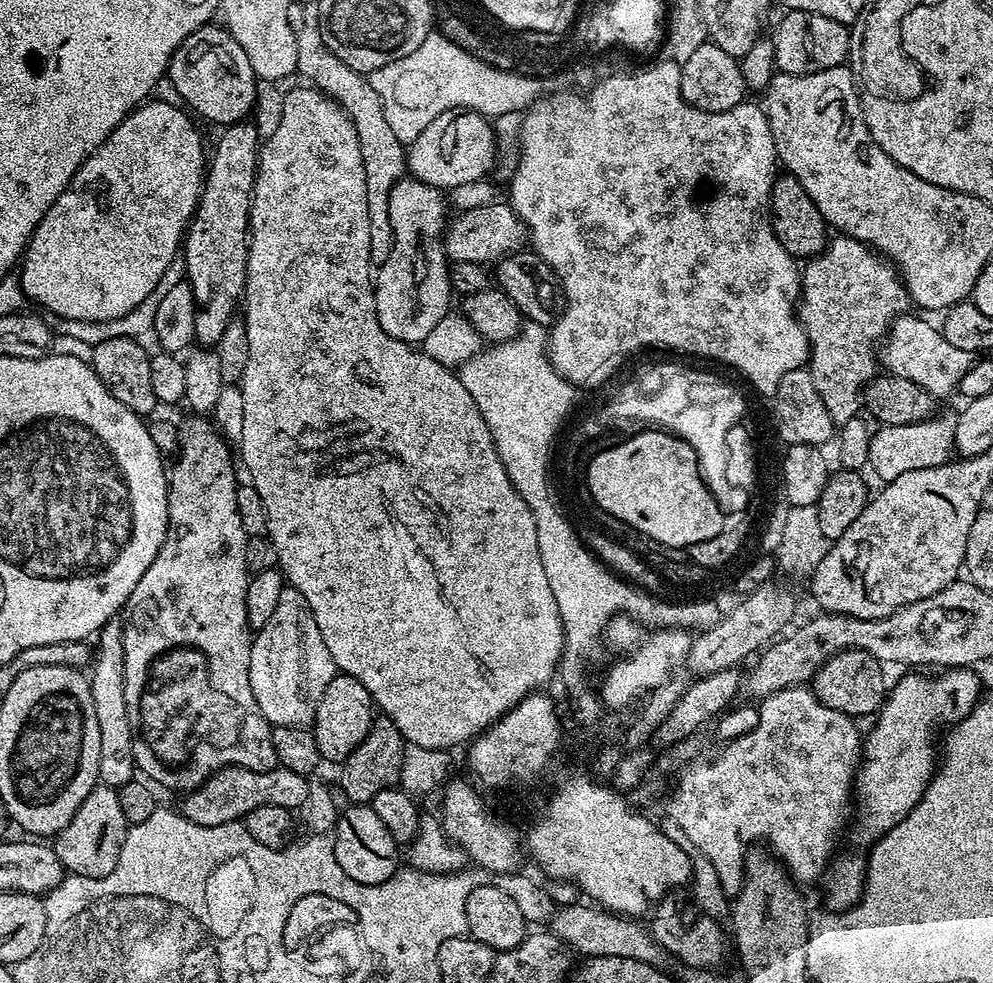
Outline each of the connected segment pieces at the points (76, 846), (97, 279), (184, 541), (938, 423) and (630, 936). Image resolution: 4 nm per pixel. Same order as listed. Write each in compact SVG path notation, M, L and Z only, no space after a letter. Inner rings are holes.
M97 783L96 788L86 794L86 802L78 806L74 818L70 818L68 825L54 837L54 847L65 873L86 878L106 878L106 874L118 866L129 827L126 814L122 814L116 789Z
M155 100L141 103L140 107L133 108L132 113L109 134L106 142L102 142L100 149L90 158L86 158L84 165L73 174L72 180L68 183L68 189L57 198L54 206L50 206L50 210L42 218L42 222L38 222L34 234L28 239L28 246L24 249L23 257L18 264L19 287L23 295L25 292L34 303L49 308L54 315L60 316L61 321L109 321L134 311L137 306L153 295L152 291L154 293L157 291L160 279L164 277L172 261L177 259L178 251L185 239L186 229L193 217L193 212L196 211L201 189L204 187L206 150L204 154L200 146L200 138L192 126L193 117L183 107L175 108L172 104L163 104L162 101Z
M200 419L204 420L190 421L185 426L184 432L182 428L178 436L176 465L173 468L171 465L168 472L168 537L162 542L154 562L150 562L150 570L146 570L146 574L142 574L142 582L138 582L138 586L134 586L134 590L122 612L124 626L124 691L128 698L129 709L138 721L139 735L142 740L142 735L144 735L144 740L148 743L148 749L144 749L144 746L137 747L136 766L152 782L157 782L156 780L163 778L164 764L168 768L188 767L188 772L192 776L198 775L199 772L205 771L204 773L207 773L209 771L208 764L212 764L211 766L249 768L255 772L268 772L270 769L277 767L278 764L274 742L272 741L273 725L269 724L267 718L258 710L258 704L254 702L254 694L250 690L250 650L252 649L253 633L248 627L248 615L244 602L250 579L250 573L246 566L246 542L249 534L242 526L242 518L238 514L238 498L236 497L238 479L236 480L236 468L232 465L234 452L233 449L232 452L228 449L231 448L229 441L221 437L211 419Z
M938 415L925 420L914 421L912 424L885 424L877 427L872 434L867 467L869 469L873 468L873 470L881 476L881 481L887 482L898 478L898 474L906 474L906 470L922 470L923 468L933 468L939 464L947 463L954 452L957 417L955 415L937 416Z
M568 904L565 908L557 907L553 911L550 931L553 936L560 939L561 945L568 947L569 944L570 947L577 948L586 958L594 956L634 958L638 962L663 965L666 952L653 940L649 929L643 923L632 918L621 918L598 906L584 904ZM587 906L592 908L587 908Z

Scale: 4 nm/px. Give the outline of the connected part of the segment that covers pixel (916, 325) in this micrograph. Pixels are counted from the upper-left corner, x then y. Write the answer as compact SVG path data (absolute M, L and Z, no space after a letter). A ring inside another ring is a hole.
M912 315L897 316L888 325L884 349L878 352L879 363L893 376L909 379L933 398L955 393L960 387L960 379L974 363L973 353L950 346L937 325L935 328L930 321Z

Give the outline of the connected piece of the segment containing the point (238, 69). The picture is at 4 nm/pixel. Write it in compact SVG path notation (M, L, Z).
M202 27L184 39L168 64L167 79L172 79L177 94L197 117L205 116L219 126L247 121L248 111L256 104L258 78L250 66L250 58L246 58L246 50L234 42L227 28L212 27Z

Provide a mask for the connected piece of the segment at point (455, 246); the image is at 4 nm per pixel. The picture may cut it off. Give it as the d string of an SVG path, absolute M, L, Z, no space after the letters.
M497 202L478 206L474 210L456 212L447 221L442 237L442 247L449 261L478 263L485 266L499 262L523 249L526 244L526 229L516 216L511 205Z

